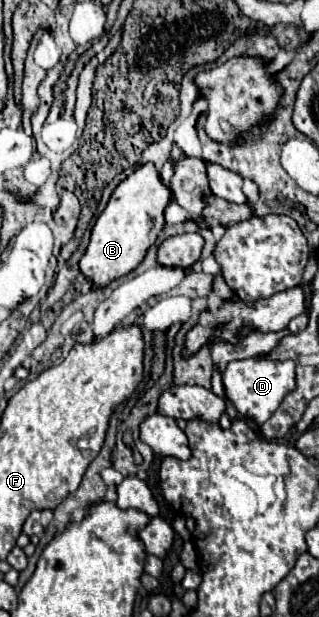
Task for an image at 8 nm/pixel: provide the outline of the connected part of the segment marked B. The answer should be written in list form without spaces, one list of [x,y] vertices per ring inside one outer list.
[[[152,163],[136,169],[114,189],[106,209],[92,229],[88,249],[80,259],[80,273],[92,283],[92,287],[106,287],[142,263],[148,247],[154,245],[158,233],[164,227],[164,207],[168,205],[168,199],[172,199],[172,191],[164,187]]]

